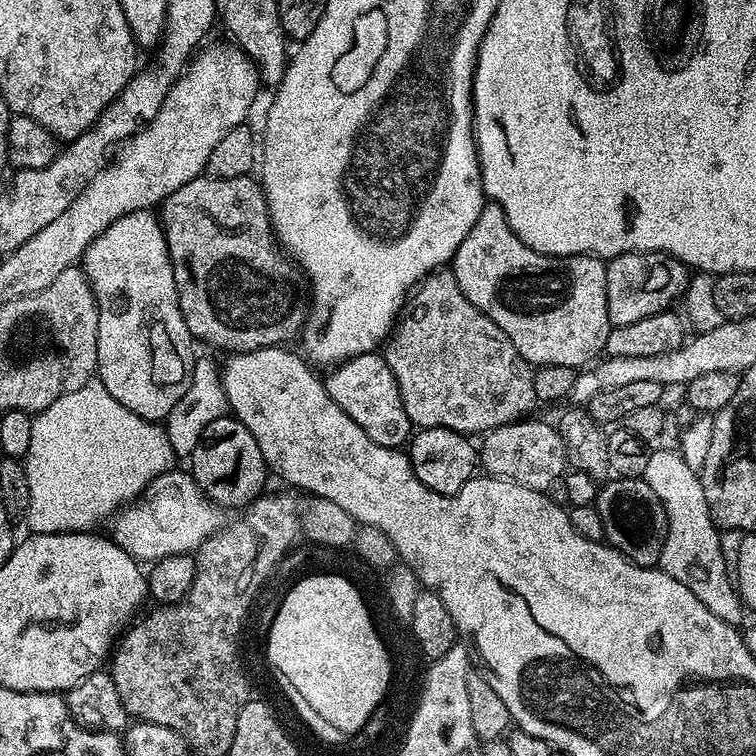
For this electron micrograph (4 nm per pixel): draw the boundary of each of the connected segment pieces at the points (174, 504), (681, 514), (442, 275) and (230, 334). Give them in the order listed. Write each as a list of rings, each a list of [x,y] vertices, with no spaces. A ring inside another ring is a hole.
[[[178,468],[163,472],[158,478],[154,478],[148,483],[142,495],[135,502],[129,503],[123,510],[117,511],[111,517],[112,532],[110,538],[122,550],[126,550],[138,562],[155,562],[166,558],[167,556],[185,555],[198,550],[194,545],[194,530],[198,532],[201,540],[213,535],[219,531],[217,522],[219,516],[222,515],[219,509],[214,508],[212,502],[204,495],[204,491],[197,486],[197,482],[191,476],[189,471],[184,472]]]
[[[657,447],[649,451],[646,470],[642,477],[654,490],[658,502],[666,510],[668,533],[662,546],[659,567],[674,582],[682,582],[714,618],[736,626],[743,618],[740,593],[736,590],[733,577],[730,575],[730,564],[724,561],[724,548],[720,545],[721,529],[712,521],[710,506],[706,502],[706,490],[700,481],[700,472],[686,466],[680,453],[674,449]]]
[[[437,270],[432,272],[416,285],[411,295],[407,297],[406,303],[391,333],[383,345],[382,355],[398,382],[398,390],[402,394],[402,406],[406,406],[406,414],[410,417],[413,425],[417,429],[449,428],[455,432],[463,432],[465,434],[473,434],[472,432],[487,434],[493,428],[497,428],[503,424],[514,424],[518,420],[525,419],[531,413],[528,411],[534,406],[537,407],[538,404],[536,395],[534,394],[533,365],[529,364],[526,358],[522,358],[522,354],[518,354],[514,342],[510,342],[510,338],[506,338],[506,334],[489,316],[479,312],[468,301],[466,294],[462,294],[462,290],[458,286],[458,282],[454,278],[451,270]]]
[[[207,174],[199,176],[164,199],[158,208],[158,219],[172,259],[182,318],[193,338],[235,354],[284,346],[289,343],[287,340],[301,335],[308,319],[310,285],[303,271],[278,247],[259,179],[251,175],[229,180],[217,180]]]

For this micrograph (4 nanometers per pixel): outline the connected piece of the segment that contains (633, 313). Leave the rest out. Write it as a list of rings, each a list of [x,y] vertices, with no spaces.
[[[631,252],[616,256],[607,261],[606,270],[606,302],[608,303],[608,319],[613,325],[642,322],[642,318],[650,318],[659,312],[669,311],[672,303],[679,301],[688,288],[690,269],[678,258],[667,256],[664,252]]]

